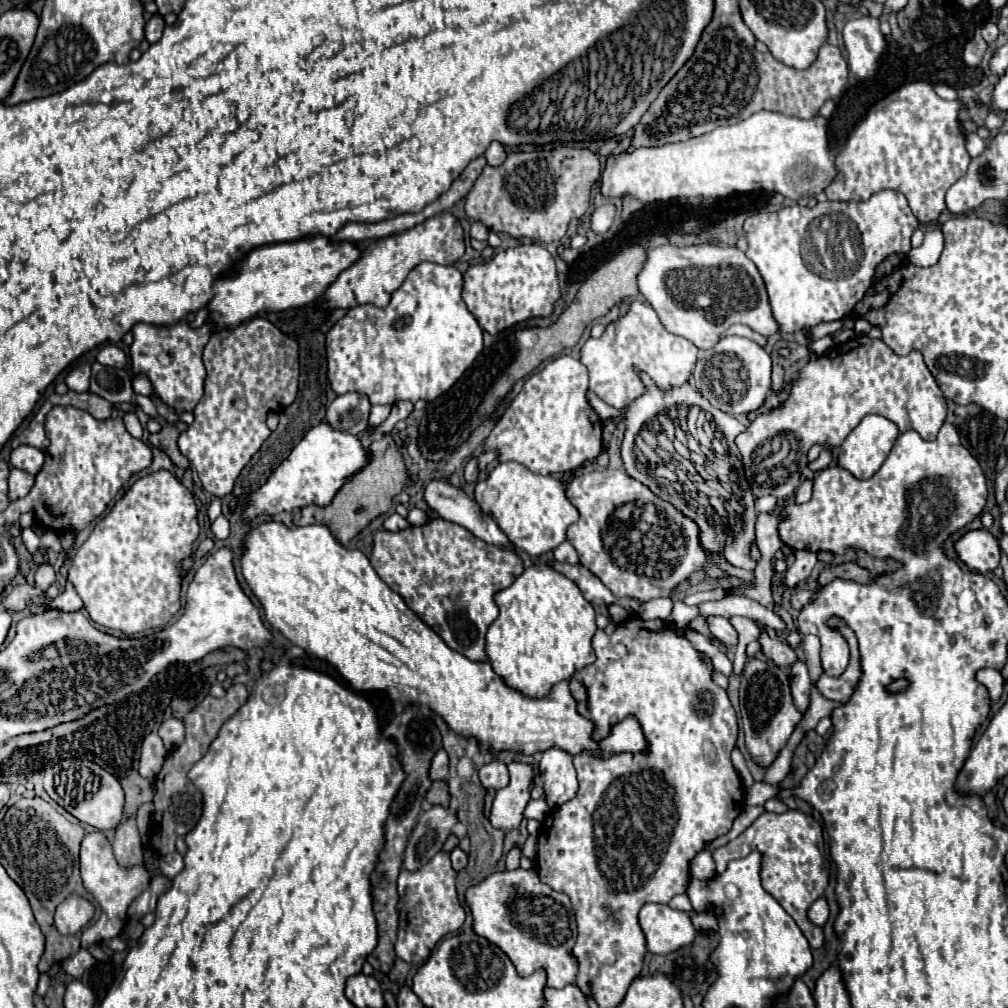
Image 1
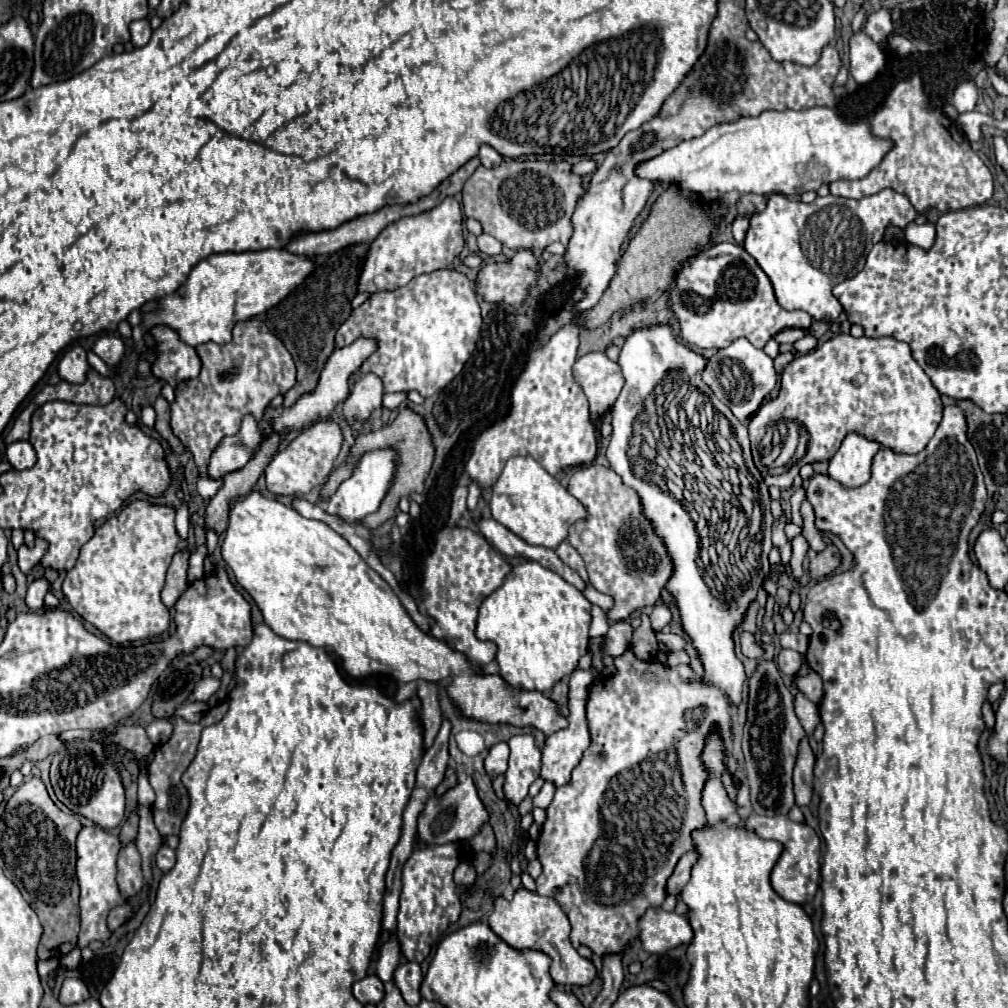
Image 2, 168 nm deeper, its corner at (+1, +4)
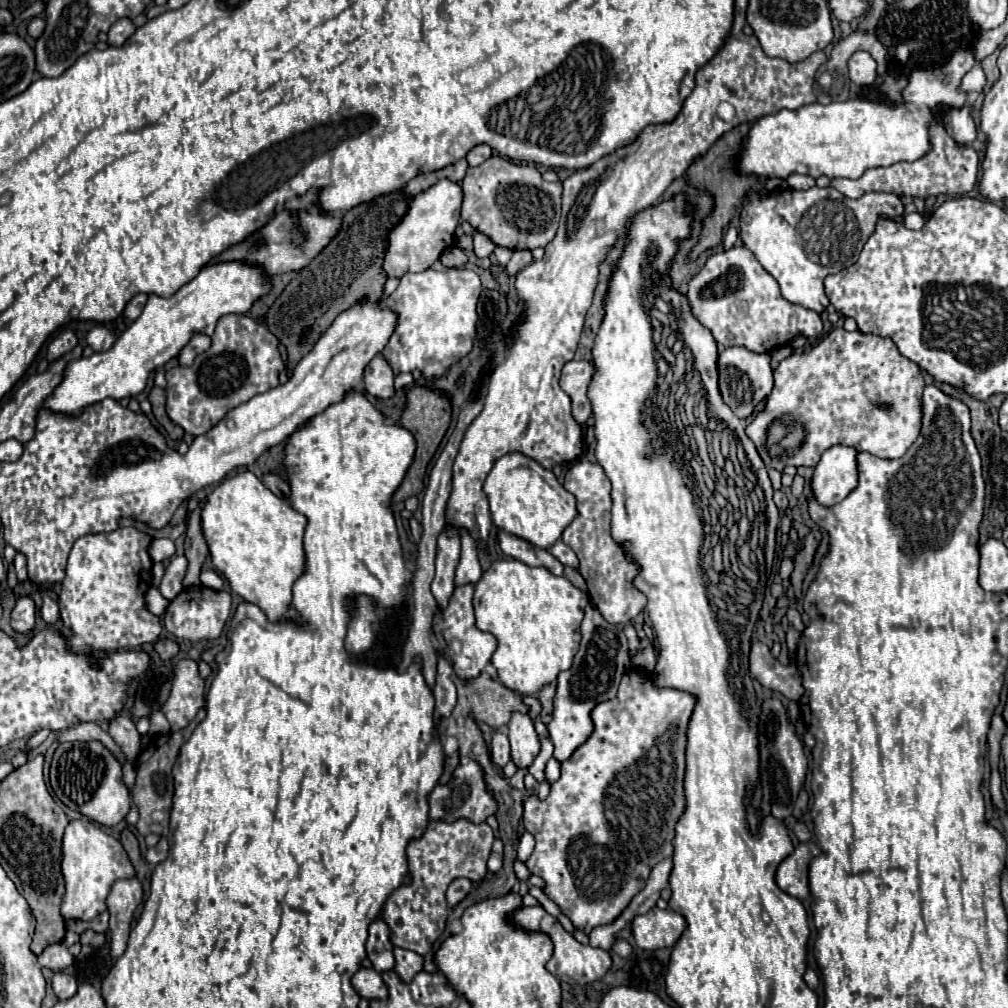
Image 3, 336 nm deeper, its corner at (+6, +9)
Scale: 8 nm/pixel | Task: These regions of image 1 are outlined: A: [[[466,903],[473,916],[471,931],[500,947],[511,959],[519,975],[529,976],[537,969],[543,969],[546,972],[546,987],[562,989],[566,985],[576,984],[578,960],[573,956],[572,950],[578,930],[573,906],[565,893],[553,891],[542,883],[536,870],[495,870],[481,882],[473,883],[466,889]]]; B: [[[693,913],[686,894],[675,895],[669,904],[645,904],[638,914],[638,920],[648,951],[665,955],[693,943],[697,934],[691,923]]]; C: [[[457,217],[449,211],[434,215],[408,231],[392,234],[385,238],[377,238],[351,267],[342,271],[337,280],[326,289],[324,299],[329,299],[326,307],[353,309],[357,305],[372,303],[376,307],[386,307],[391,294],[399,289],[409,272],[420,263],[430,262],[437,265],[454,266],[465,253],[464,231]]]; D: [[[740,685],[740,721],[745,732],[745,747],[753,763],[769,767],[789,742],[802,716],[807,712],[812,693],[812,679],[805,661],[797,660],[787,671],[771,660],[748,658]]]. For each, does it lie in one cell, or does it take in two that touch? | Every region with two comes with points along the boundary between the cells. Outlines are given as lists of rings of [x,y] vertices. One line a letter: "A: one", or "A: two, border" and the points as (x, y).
A: one
B: two, border (668, 906), (680, 910), (692, 913)
C: one
D: two, border (788, 671), (792, 701), (794, 706), (803, 714)

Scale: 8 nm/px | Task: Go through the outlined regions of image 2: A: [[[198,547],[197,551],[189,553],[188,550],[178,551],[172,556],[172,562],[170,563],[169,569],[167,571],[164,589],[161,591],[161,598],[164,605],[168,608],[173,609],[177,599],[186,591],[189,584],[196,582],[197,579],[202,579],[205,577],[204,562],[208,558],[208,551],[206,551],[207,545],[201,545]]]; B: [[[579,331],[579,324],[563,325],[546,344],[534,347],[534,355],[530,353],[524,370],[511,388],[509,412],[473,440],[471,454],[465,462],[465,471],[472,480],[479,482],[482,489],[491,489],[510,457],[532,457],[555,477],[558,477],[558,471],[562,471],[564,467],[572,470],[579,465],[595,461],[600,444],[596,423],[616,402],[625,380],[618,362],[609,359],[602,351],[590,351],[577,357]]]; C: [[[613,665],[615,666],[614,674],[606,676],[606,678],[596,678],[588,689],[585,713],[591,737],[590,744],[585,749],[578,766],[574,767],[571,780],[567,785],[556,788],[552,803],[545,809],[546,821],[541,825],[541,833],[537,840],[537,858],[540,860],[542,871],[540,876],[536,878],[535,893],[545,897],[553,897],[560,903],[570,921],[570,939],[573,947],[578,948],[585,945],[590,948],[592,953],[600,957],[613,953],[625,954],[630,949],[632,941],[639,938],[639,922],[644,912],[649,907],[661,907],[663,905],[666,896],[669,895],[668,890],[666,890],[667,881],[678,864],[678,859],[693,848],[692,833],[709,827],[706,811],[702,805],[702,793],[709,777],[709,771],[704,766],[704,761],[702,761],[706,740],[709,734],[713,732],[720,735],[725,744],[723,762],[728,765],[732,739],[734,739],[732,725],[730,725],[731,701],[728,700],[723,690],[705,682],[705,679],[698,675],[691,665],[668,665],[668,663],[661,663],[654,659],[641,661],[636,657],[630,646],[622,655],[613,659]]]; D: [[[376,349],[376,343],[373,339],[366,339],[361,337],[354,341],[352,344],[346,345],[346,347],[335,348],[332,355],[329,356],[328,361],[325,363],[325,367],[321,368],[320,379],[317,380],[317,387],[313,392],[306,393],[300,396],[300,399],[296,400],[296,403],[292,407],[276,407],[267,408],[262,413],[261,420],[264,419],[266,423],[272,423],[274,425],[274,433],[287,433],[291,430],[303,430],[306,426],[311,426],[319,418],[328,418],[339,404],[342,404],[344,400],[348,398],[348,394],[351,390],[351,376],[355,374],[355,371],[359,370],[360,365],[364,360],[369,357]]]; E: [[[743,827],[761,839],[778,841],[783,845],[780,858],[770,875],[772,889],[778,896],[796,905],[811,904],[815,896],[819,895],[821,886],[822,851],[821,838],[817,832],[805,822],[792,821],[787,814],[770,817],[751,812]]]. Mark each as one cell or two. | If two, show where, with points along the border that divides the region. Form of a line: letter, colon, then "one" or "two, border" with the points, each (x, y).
A: two, border (191, 554), (188, 559), (188, 584)
B: two, border (577, 357), (572, 365), (573, 377), (580, 385), (587, 399), (589, 417), (595, 423)
C: one
D: one
E: one

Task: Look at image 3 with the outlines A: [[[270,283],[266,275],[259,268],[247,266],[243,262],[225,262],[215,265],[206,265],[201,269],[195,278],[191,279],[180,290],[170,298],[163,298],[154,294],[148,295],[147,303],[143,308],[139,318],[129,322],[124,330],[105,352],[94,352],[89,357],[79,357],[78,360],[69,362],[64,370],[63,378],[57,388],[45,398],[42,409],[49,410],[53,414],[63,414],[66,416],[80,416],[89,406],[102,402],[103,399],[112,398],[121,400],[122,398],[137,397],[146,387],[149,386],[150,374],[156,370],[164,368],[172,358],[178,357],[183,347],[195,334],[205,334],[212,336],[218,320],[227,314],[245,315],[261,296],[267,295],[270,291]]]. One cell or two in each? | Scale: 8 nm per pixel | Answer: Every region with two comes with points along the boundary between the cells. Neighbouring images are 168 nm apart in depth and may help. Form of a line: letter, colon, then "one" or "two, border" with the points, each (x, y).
A: one

